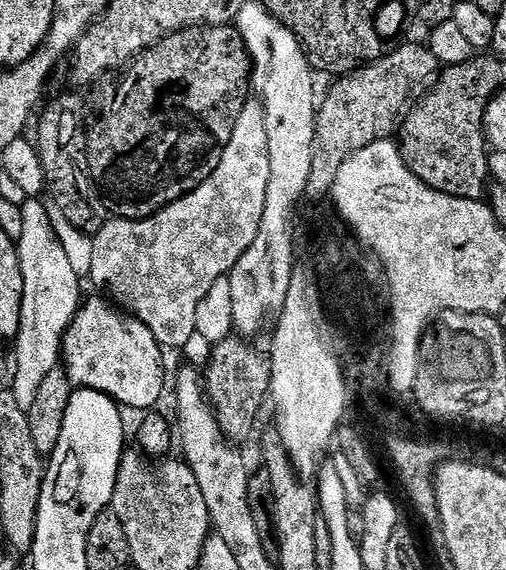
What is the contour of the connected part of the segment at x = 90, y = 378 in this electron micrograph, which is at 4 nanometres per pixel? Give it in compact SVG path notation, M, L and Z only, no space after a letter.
M95 298L80 305L62 339L62 365L72 387L100 391L125 408L155 408L166 381L162 346L143 321Z

